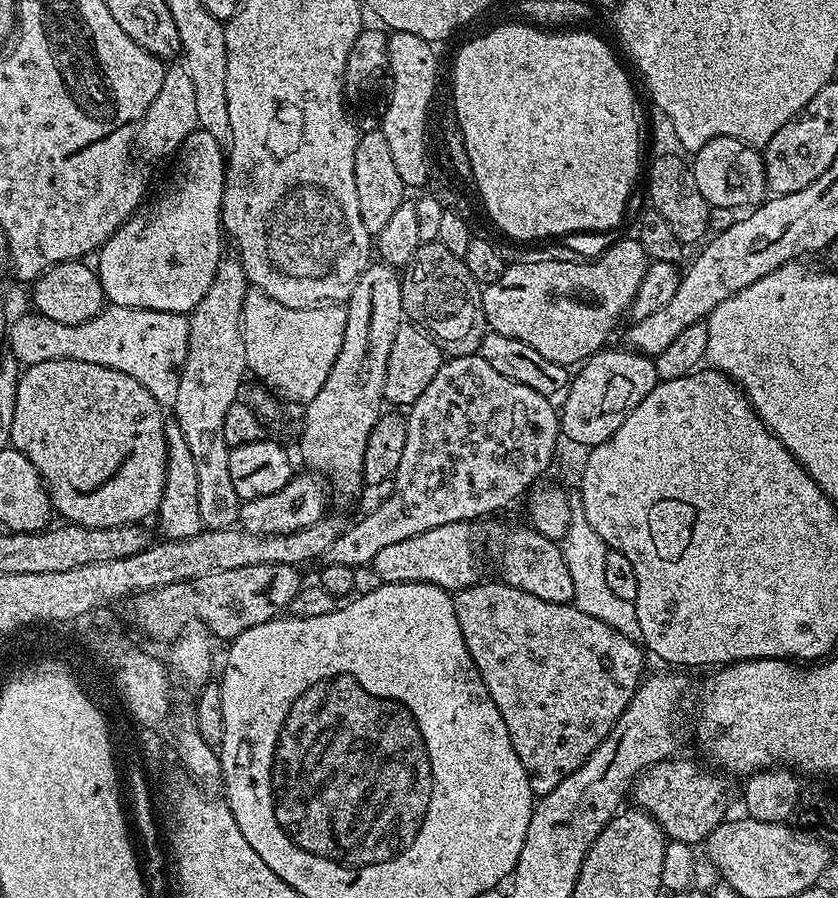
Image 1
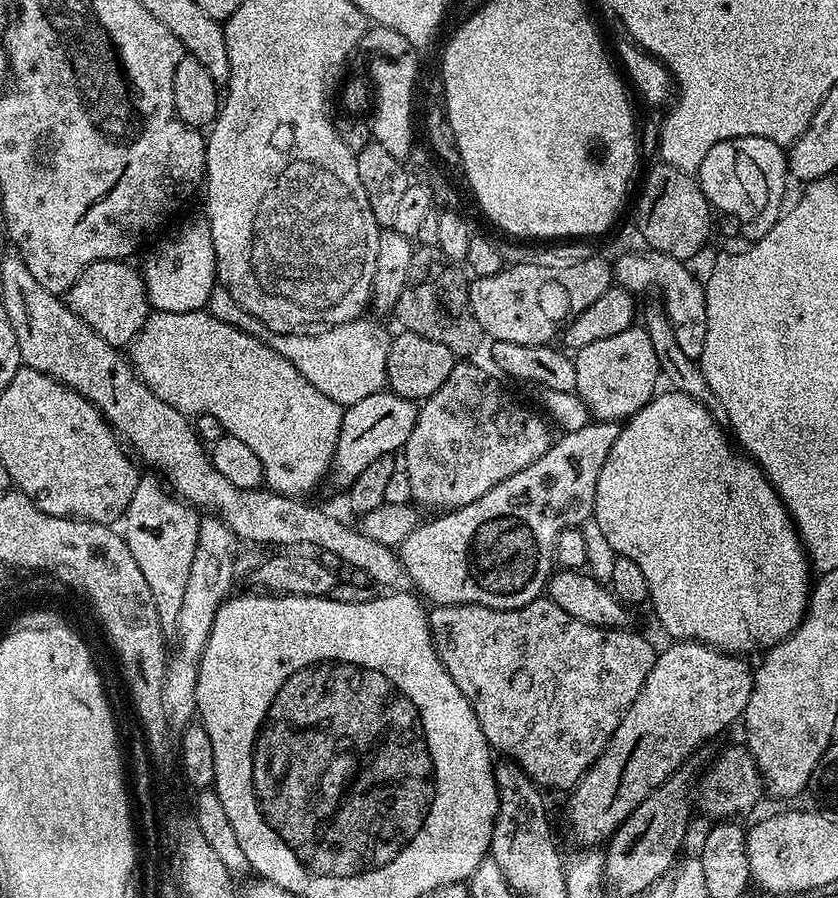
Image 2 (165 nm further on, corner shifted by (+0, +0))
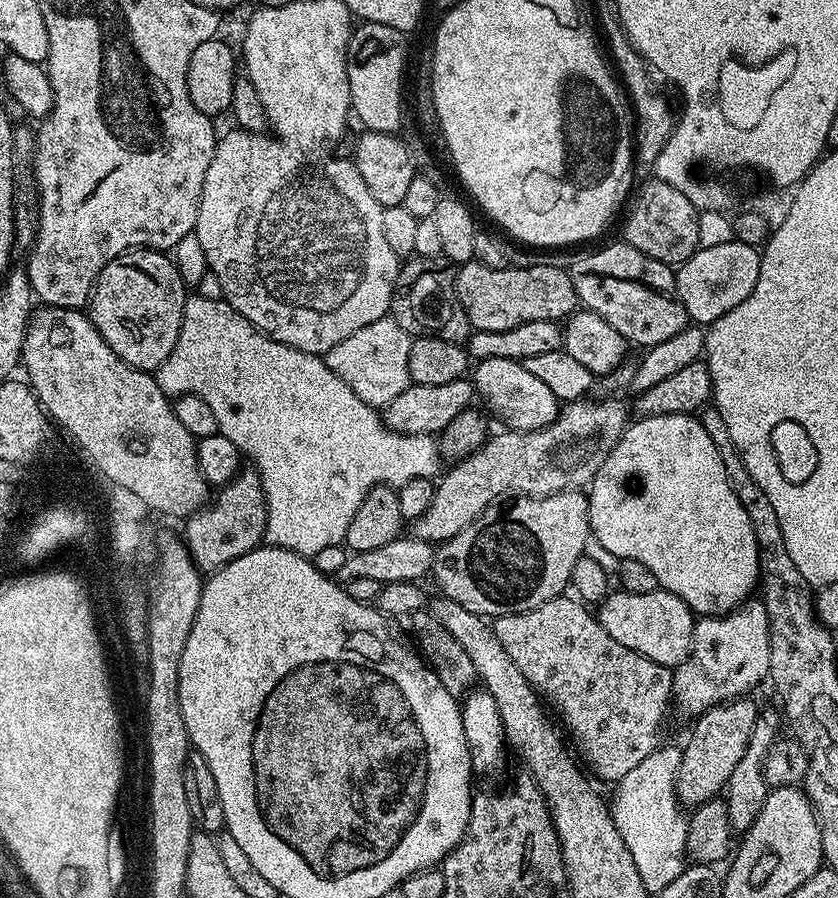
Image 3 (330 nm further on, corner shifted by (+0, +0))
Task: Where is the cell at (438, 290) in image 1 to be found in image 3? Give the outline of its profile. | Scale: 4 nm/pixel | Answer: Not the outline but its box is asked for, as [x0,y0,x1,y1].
[390,258,474,345]

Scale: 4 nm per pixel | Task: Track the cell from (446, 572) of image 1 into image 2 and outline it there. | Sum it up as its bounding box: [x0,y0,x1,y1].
[398,420,621,610]

